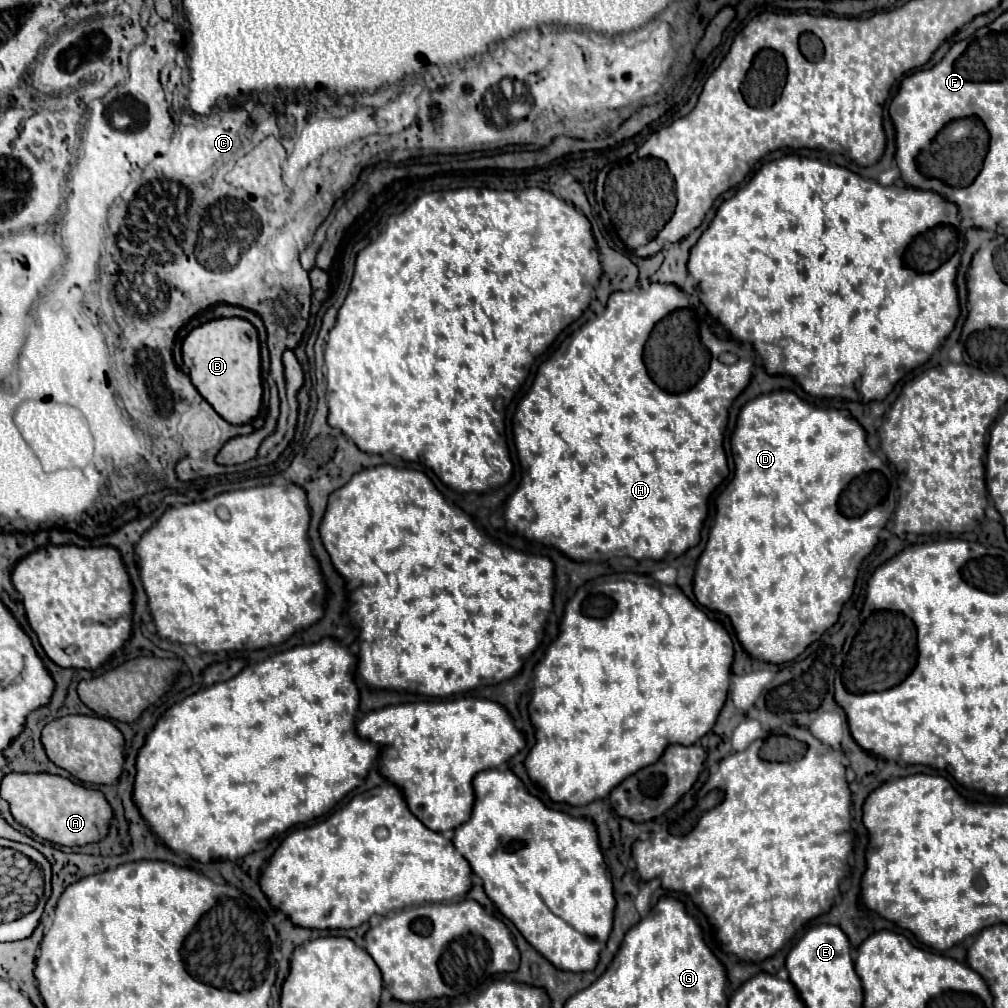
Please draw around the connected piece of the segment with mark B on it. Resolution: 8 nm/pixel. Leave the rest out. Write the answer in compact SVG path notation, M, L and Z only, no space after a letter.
M218 318L208 324L194 328L182 344L182 360L188 366L188 374L196 390L210 402L210 406L226 418L230 424L246 424L258 416L262 404L262 382L260 382L260 340L256 328L242 318Z

